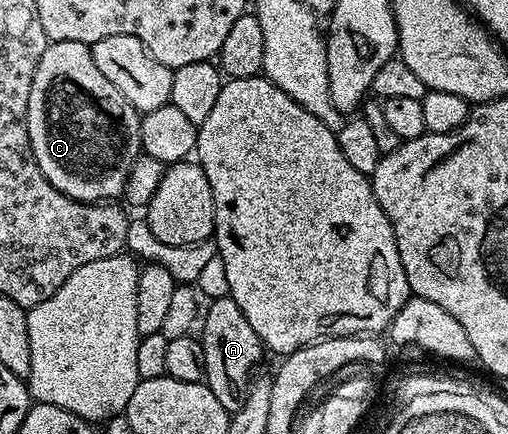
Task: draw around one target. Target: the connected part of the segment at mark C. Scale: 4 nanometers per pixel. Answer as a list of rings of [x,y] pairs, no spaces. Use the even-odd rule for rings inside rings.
[[[50,41],[43,59],[39,59],[39,67],[35,67],[31,99],[27,99],[27,135],[39,171],[47,175],[47,181],[57,191],[76,201],[109,203],[120,198],[125,192],[127,175],[131,175],[131,165],[143,152],[141,119],[142,114],[123,99],[119,87],[99,71],[90,46],[74,41]]]

